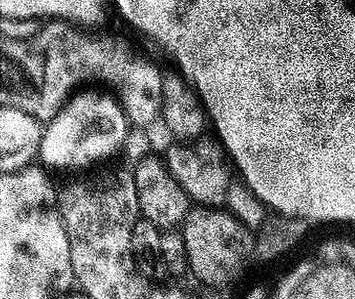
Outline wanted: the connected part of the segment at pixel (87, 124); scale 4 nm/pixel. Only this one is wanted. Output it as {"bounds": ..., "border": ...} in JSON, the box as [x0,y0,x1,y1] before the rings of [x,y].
{"bounds":[39,90,130,169],"border":[[[77,90],[69,95],[64,107],[52,119],[47,120],[40,142],[39,162],[45,168],[68,167],[83,169],[108,161],[112,154],[124,146],[124,138],[130,129],[128,118],[120,108],[115,94],[104,91]]]}

